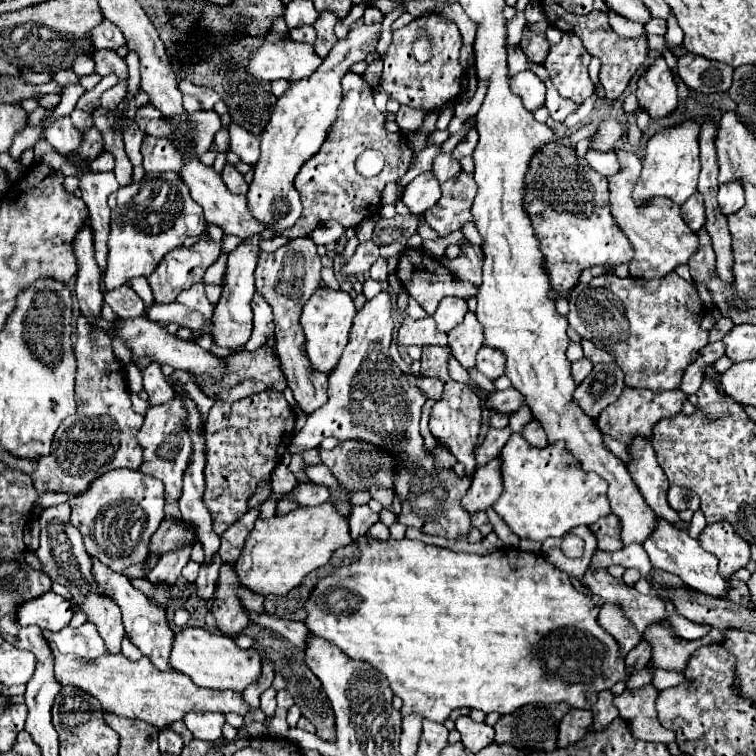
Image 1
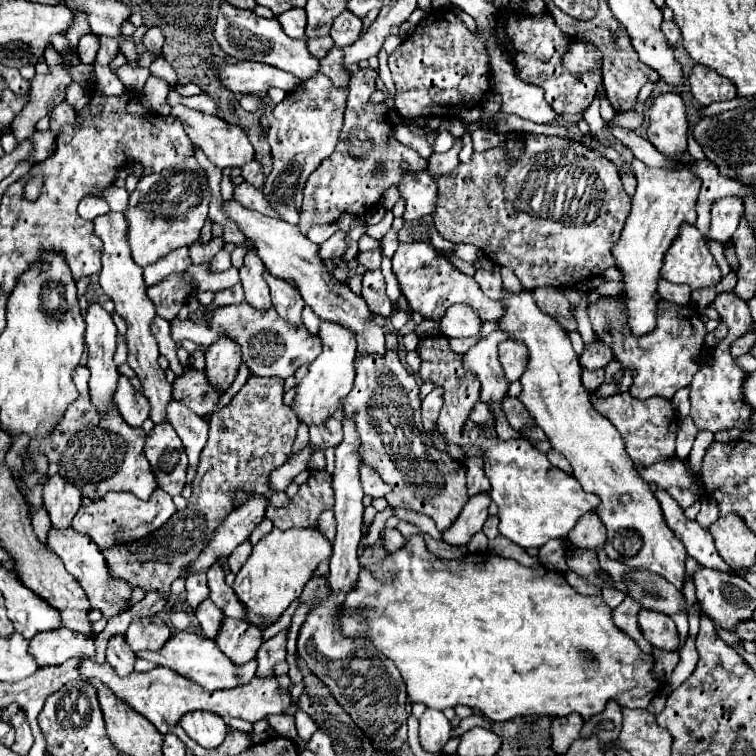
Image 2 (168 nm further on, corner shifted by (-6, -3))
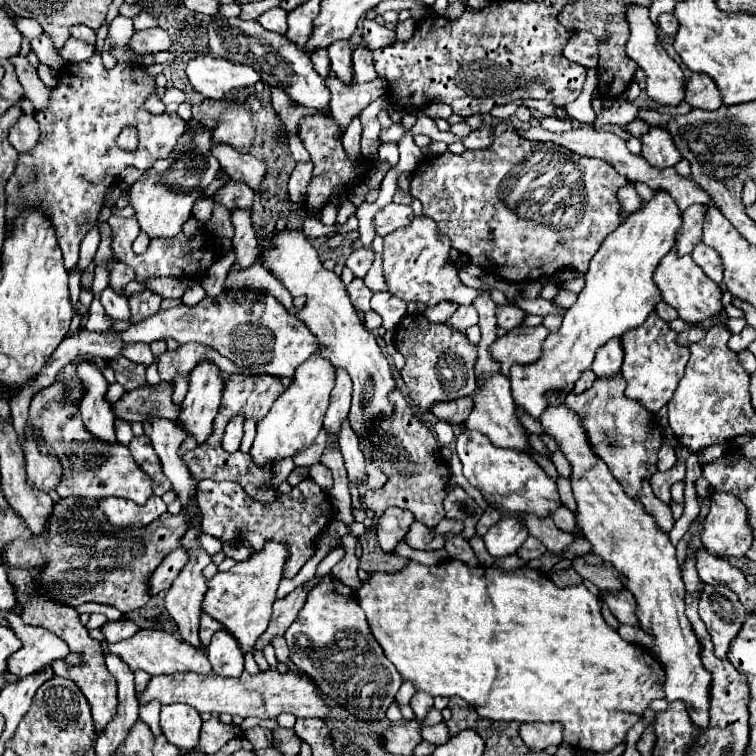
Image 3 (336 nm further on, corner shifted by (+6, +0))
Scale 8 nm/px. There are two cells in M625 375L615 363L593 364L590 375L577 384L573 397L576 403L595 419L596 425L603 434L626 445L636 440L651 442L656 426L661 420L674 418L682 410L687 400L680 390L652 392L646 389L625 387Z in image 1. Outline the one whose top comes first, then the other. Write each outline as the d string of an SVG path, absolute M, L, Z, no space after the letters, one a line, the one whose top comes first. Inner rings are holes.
M615 363L593 364L590 375L577 384L573 397L576 403L595 419L602 409L614 403L623 389L625 375Z
M625 387L614 400L614 403L602 409L596 418L596 425L603 434L626 445L636 440L651 442L656 426L661 420L674 418L682 410L682 404L687 400L686 394L680 390L652 392L646 389Z

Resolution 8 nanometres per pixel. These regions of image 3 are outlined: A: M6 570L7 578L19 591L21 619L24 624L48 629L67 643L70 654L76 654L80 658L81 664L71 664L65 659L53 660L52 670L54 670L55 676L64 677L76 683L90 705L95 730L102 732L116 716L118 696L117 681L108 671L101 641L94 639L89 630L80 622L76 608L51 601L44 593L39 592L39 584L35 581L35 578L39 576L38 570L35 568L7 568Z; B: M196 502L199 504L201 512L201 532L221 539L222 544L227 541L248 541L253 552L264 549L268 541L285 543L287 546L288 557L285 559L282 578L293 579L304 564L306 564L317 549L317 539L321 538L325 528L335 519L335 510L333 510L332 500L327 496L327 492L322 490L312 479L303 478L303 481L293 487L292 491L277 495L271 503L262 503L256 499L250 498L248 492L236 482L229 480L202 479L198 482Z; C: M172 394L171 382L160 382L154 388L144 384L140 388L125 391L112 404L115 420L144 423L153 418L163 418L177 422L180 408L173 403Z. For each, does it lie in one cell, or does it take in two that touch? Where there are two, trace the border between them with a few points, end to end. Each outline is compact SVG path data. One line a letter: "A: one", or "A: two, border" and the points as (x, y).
A: one
B: one
C: one

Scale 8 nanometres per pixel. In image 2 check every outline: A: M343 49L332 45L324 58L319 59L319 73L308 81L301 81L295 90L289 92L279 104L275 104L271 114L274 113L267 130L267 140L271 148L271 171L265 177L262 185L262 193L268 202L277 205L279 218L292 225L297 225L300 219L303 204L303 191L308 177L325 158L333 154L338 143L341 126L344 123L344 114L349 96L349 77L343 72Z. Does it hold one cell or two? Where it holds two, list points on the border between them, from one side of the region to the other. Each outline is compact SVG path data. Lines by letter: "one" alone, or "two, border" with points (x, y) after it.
A: two, border (319, 72), (323, 72), (336, 86), (348, 85)

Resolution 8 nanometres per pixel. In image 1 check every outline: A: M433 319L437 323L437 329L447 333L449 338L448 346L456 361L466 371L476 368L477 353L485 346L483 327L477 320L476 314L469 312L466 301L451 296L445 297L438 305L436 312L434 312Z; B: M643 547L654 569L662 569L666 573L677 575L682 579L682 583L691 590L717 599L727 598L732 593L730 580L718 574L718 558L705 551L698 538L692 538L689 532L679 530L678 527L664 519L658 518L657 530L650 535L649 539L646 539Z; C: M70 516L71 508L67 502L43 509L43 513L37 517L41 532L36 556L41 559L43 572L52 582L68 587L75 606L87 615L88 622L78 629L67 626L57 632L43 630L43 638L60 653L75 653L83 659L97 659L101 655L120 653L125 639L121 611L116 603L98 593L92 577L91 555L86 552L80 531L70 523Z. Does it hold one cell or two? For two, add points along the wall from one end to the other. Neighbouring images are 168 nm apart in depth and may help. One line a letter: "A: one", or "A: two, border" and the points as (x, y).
A: two, border (468, 312), (459, 323), (446, 332)
B: one
C: two, border (88, 622), (93, 624), (101, 636), (107, 653)

